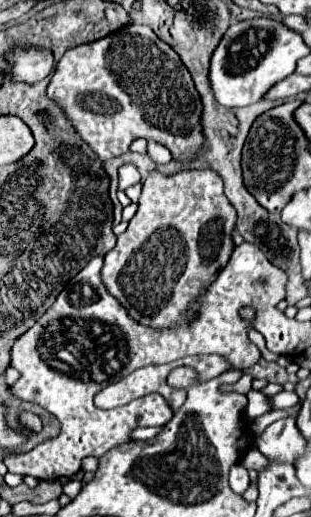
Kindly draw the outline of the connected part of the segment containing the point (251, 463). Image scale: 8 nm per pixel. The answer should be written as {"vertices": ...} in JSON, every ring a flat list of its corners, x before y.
{"vertices":[[250,448,248,454,246,454,246,458,242,460,242,466,244,466,246,470,256,470,256,472,262,470,266,464,268,464,266,458,262,458,262,454,260,454,256,448]]}

